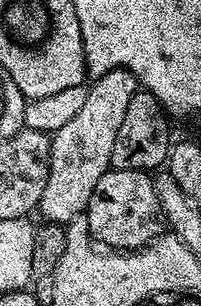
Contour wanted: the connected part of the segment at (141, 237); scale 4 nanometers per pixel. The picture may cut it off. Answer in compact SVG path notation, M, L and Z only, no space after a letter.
M107 170L85 211L87 227L97 242L104 242L108 248L134 252L160 237L165 219L159 209L157 192L152 175L146 170Z

